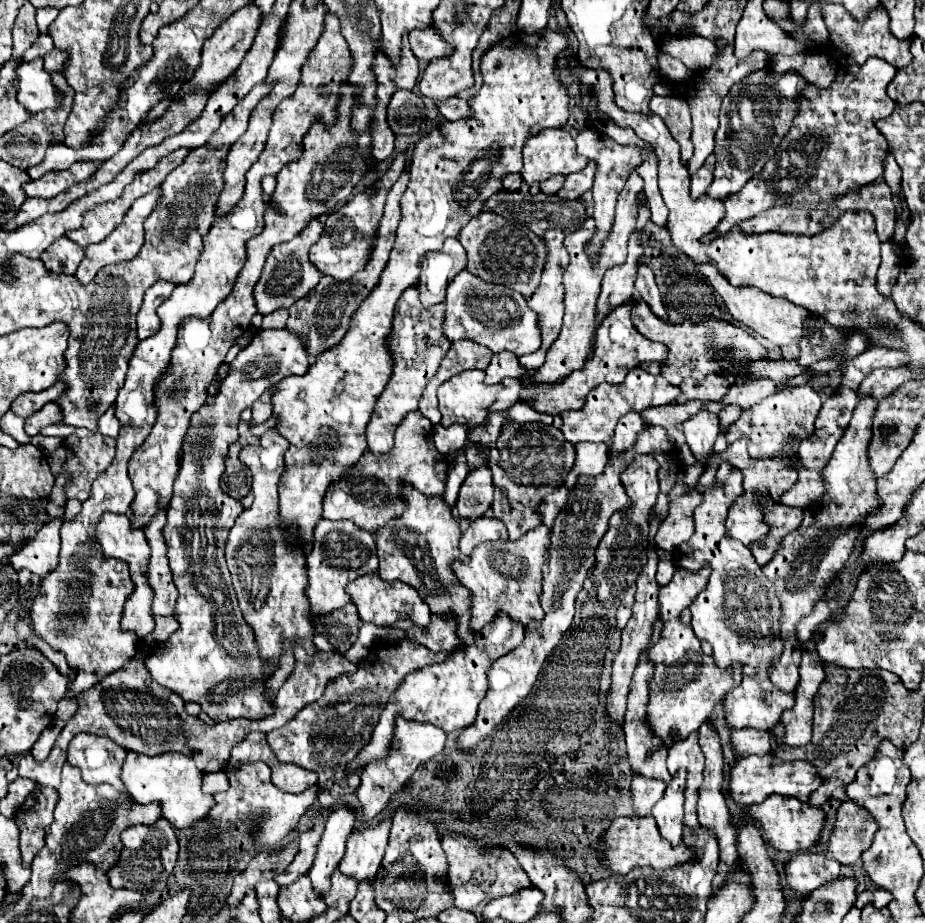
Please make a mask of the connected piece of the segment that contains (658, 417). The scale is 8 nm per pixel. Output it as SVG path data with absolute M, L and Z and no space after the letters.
M688 400L686 404L648 408L648 410L642 412L642 418L650 426L662 426L668 432L672 444L680 450L680 446L684 444L684 434L676 428L676 424L686 422L690 416L700 412L702 406L704 406L704 402L700 402L700 400Z

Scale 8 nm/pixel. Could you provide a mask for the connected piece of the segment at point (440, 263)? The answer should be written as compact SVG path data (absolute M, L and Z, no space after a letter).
M456 238L444 240L442 250L428 252L422 260L420 280L416 284L424 308L444 302L448 284L464 268L466 268L466 252Z

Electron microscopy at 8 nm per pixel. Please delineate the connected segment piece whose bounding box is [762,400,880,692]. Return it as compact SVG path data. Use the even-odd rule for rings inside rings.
M862 400L852 414L848 428L844 430L840 442L836 444L828 466L824 468L824 484L826 494L812 504L812 508L804 510L802 526L786 536L780 544L774 560L762 568L764 576L774 584L776 594L782 602L782 638L784 638L784 652L782 658L776 662L774 670L770 672L772 684L776 688L792 692L800 680L798 666L800 666L800 642L796 640L794 628L802 616L808 616L818 600L824 598L828 586L836 572L844 568L848 562L858 538L860 528L864 524L864 516L868 512L876 512L880 508L880 496L876 496L876 476L868 464L868 444L872 438L872 416L876 412L876 400Z

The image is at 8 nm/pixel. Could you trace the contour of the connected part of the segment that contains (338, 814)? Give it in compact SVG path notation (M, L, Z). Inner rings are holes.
M340 806L330 814L322 840L318 844L314 864L308 872L316 892L322 894L330 888L330 876L344 856L346 838L350 836L354 822L356 822L356 814L354 814L354 810L350 810L346 806Z

